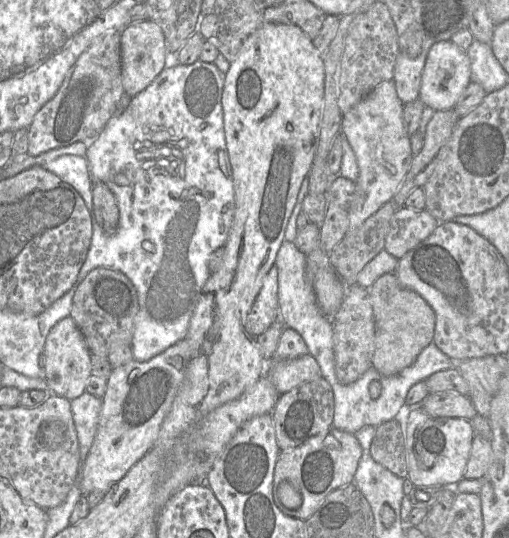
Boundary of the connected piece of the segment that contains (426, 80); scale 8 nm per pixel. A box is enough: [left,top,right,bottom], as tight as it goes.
[419,41,471,111]

